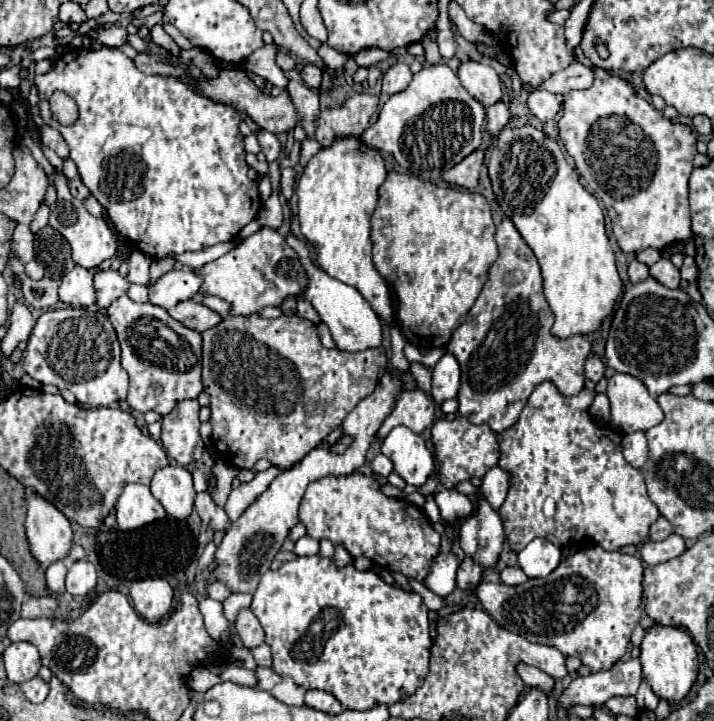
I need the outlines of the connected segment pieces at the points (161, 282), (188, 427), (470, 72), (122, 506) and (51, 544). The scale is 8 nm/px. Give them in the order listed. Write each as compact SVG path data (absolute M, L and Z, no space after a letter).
M172 269L164 273L158 281L148 285L148 303L160 305L164 309L174 307L180 301L192 299L202 285L202 277L192 269Z
M196 399L182 401L176 409L162 419L162 435L160 441L174 461L180 465L190 465L202 457L204 443L200 439L200 421L198 421L200 405Z
M474 61L462 63L458 69L458 77L462 87L484 107L490 107L502 99L502 83L498 79L498 73L490 65Z
M136 483L124 487L124 493L116 503L116 517L122 531L132 531L152 523L154 519L164 519L166 511L146 485Z
M28 493L28 517L26 517L26 535L34 559L40 567L46 569L52 563L64 559L72 547L72 527L62 511L52 503Z

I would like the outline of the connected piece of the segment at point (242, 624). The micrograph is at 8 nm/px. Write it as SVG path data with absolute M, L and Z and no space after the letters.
M242 609L236 617L236 631L242 639L242 643L248 649L254 649L258 645L264 643L264 629L260 625L260 621L256 619L256 615L250 609Z

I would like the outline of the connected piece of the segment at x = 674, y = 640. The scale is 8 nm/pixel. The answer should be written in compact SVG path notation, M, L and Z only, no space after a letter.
M654 625L646 631L646 637L640 645L640 661L642 661L642 677L652 687L652 691L668 701L670 705L682 703L698 677L698 653L692 637L678 627Z

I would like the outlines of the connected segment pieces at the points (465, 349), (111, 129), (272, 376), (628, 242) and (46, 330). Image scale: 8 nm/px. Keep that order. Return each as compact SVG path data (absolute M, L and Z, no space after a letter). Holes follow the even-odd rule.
M504 217L502 223L496 225L496 243L500 249L498 261L490 267L490 277L472 305L468 319L456 329L446 349L458 359L462 369L460 391L458 391L458 411L474 425L486 423L494 433L502 433L518 421L520 411L524 409L530 393L544 381L556 385L562 395L578 395L584 387L584 361L590 353L590 343L582 335L574 335L568 339L556 339L550 333L554 323L554 313L550 311L544 293L542 293L542 275L540 265L526 245L514 223Z
M70 49L68 53L64 53L54 63L54 67L48 73L36 75L34 77L34 85L36 85L38 97L40 97L40 101L38 101L40 115L42 115L42 119L44 119L46 125L58 129L64 135L64 139L66 139L66 143L70 147L70 159L76 163L82 183L90 189L90 193L106 209L106 213L108 213L110 221L114 223L116 231L122 237L138 243L138 247L144 253L160 259L160 257L168 257L168 255L180 255L180 253L186 253L186 251L200 251L200 249L206 249L206 247L216 245L216 243L222 243L222 241L232 241L240 233L240 229L256 217L256 213L258 213L258 209L262 205L262 199L260 199L260 193L258 193L258 185L252 179L246 177L246 173L248 173L248 165L244 161L246 151L244 151L244 143L242 143L242 133L238 131L240 115L238 115L238 111L234 107L216 103L212 99L206 99L206 97L194 93L188 85L184 85L182 81L178 81L174 77L144 75L144 73L140 73L136 69L136 65L132 63L132 59L128 59L124 53L120 53L116 49ZM56 89L62 89L78 105L78 119L70 127L60 125L50 115L48 99L50 99L50 95Z
M228 315L224 317L218 325L202 331L202 383L204 383L204 391L208 393L208 397L212 397L212 417L210 417L210 425L212 425L212 439L214 439L214 447L220 455L222 461L238 467L238 469L252 469L256 461L260 459L268 459L272 465L280 467L280 469L290 469L294 463L302 461L314 447L320 445L320 441L334 431L344 419L346 415L358 405L358 401L362 401L366 395L370 395L378 383L378 379L386 373L386 353L384 347L376 347L376 349L366 349L366 351L358 351L358 353L348 353L342 351L338 347L334 349L326 349L320 343L318 337L318 329L314 323L310 323L308 319L302 319L298 315L280 315L276 319L264 319L262 315Z
M592 67L594 71L594 85L590 89L586 89L584 93L572 93L570 95L570 101L572 101L572 111L570 109L564 109L562 113L562 119L558 121L558 127L560 127L560 139L562 143L566 145L566 151L568 155L574 159L576 163L576 169L580 171L580 175L588 181L588 187L592 189L592 193L596 197L602 199L604 207L608 209L608 217L612 221L612 231L614 231L614 237L620 245L620 249L624 253L640 253L644 251L646 247L654 247L654 249L664 249L666 245L674 243L674 241L688 241L692 237L692 229L690 229L690 207L688 207L688 177L690 177L690 171L692 171L692 159L696 155L696 141L698 141L698 135L696 131L692 133L692 127L688 125L682 125L682 123L672 123L670 119L666 119L660 111L656 111L646 99L638 97L634 93L634 89L616 73L612 75L610 71L606 69L600 69L600 67ZM610 117L610 123L600 123L602 119Z
M66 307L66 309L44 311L38 317L38 321L30 333L28 347L26 347L24 359L22 359L22 367L32 379L36 379L44 385L50 383L60 389L70 389L76 395L78 403L90 405L90 407L124 401L126 393L128 393L128 375L120 365L120 345L118 345L110 319L106 315L102 315L100 311L90 311L84 307L80 307L80 309Z

